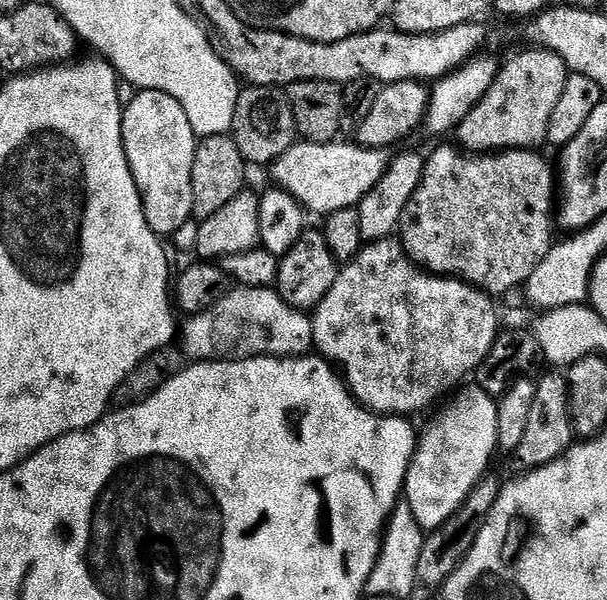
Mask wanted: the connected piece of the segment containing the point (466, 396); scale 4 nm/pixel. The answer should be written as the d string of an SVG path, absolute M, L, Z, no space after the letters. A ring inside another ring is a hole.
M465 385L454 390L444 400L443 406L445 408L442 409L441 415L435 416L426 425L425 432L420 432L417 448L407 469L403 492L404 502L408 503L411 513L415 513L415 521L419 521L421 530L426 533L437 530L465 504L466 497L488 472L485 470L497 451L497 399L494 396L479 386Z

